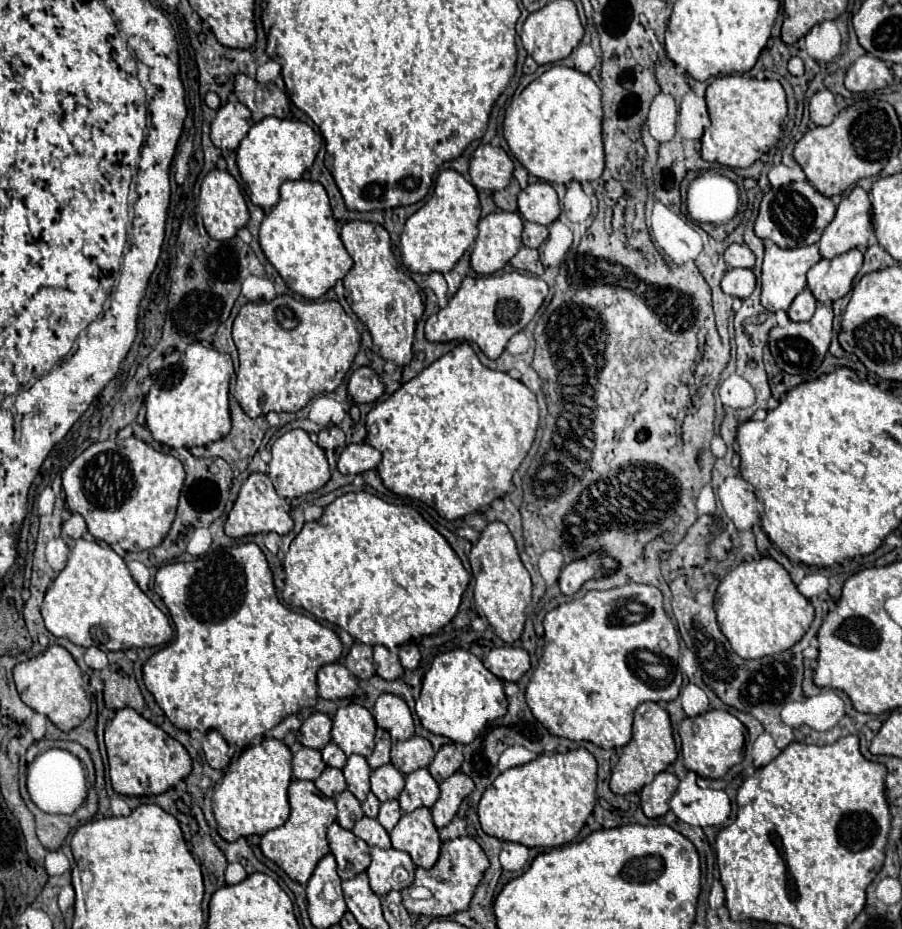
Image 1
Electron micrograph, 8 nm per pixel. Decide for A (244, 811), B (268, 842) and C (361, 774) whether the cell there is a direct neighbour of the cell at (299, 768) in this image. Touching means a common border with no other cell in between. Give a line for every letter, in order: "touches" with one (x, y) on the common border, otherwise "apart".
A: touches (291, 766)
B: touches (303, 779)
C: apart

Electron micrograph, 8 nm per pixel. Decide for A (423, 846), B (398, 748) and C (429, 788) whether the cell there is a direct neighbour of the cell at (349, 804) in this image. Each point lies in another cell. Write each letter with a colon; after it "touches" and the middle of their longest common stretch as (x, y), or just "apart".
A: apart
B: apart
C: apart

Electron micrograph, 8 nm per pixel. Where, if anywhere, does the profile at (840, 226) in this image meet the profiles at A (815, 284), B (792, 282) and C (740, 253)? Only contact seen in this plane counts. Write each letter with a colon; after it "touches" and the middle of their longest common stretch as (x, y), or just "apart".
A: touches (842, 253)
B: touches (818, 251)
C: apart

